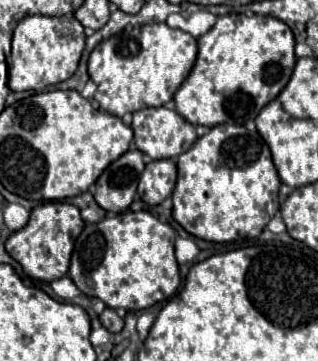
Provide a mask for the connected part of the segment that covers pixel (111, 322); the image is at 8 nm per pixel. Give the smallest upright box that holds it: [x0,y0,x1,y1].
[100,307,124,333]

